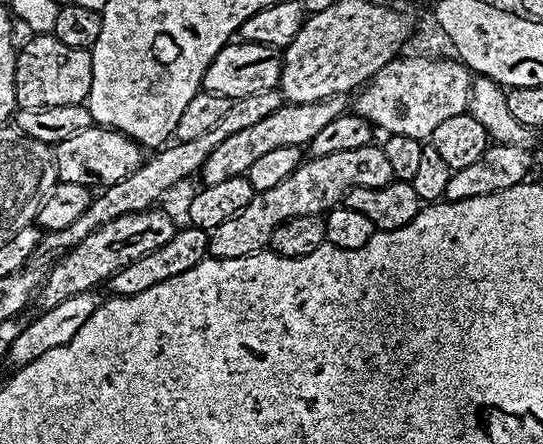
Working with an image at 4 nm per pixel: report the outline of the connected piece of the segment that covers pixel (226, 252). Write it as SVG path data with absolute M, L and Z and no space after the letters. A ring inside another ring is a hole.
M375 143L364 145L358 149L342 150L338 154L326 154L324 157L305 159L278 186L270 186L270 190L262 190L253 194L250 202L234 218L226 218L222 226L211 229L208 238L209 257L242 258L254 252L265 251L272 243L272 232L282 222L296 218L302 214L319 216L327 214L337 207L336 172L345 184L345 189L353 188L385 188L393 183L395 172L383 147Z

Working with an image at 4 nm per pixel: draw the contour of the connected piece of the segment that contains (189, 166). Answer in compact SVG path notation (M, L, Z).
M276 88L262 90L258 94L250 94L241 100L232 101L232 106L226 112L224 120L218 122L208 132L194 138L193 141L172 142L161 147L155 154L149 155L139 168L135 168L130 175L122 178L122 182L107 185L101 191L104 193L101 196L99 193L93 199L91 206L86 210L86 214L82 214L82 218L70 222L70 226L66 226L62 230L45 231L42 242L38 244L38 250L34 250L31 263L36 266L45 266L44 264L48 263L48 265L51 265L70 252L74 246L78 246L78 242L82 242L82 238L86 238L94 229L102 227L106 222L131 212L146 212L149 208L159 205L161 203L159 200L175 184L182 183L187 176L192 176L195 172L197 175L203 169L206 158L210 158L210 152L220 142L226 142L226 138L230 134L238 134L238 130L246 130L247 127L262 122L262 118L274 114L274 110L278 110L281 103L282 96Z

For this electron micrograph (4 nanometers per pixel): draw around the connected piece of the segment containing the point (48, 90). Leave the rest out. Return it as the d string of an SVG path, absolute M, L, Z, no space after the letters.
M36 34L16 54L16 103L20 108L70 106L85 103L92 85L89 49L66 46L55 34Z

